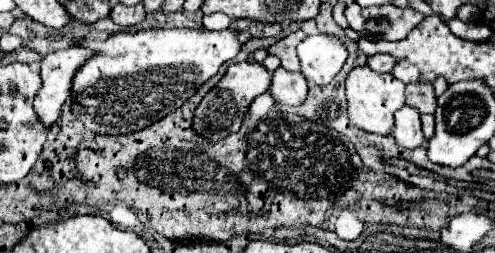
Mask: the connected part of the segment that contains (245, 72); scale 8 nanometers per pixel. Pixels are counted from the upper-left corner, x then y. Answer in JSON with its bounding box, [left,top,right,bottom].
[191,62,271,142]

